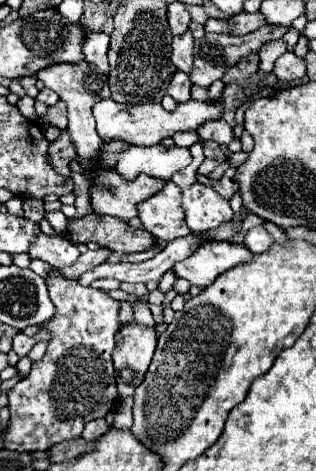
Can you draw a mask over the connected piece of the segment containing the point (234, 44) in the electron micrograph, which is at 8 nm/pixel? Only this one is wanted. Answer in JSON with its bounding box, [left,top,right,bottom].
[191,25,289,89]

